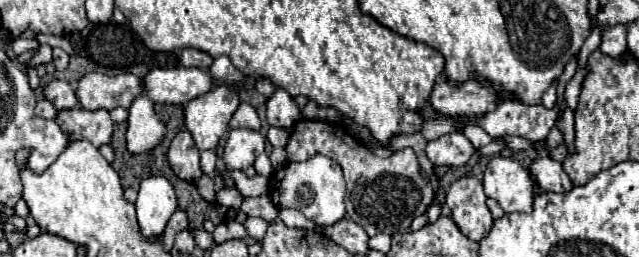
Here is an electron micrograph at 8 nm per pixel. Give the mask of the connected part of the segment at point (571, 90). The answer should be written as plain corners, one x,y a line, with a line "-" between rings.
579,69
573,75
573,79
569,81
567,89
565,89
565,101
567,101
569,109
577,107
577,101
579,101
579,83
583,83
583,75
587,75
587,69

